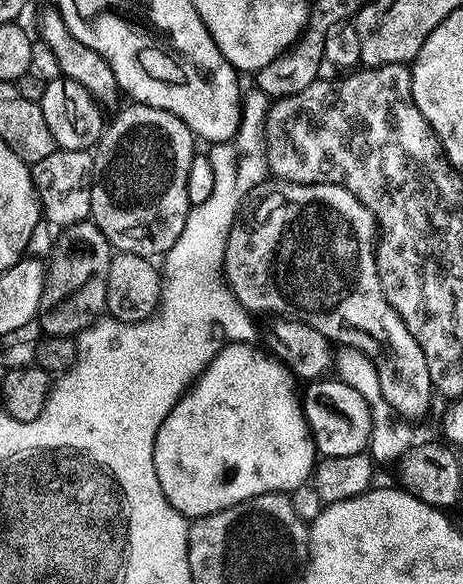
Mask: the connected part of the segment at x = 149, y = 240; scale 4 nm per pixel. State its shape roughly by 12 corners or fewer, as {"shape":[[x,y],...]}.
{"shape":[[137,103],[93,150],[89,220],[158,259],[190,214],[196,138]]}

